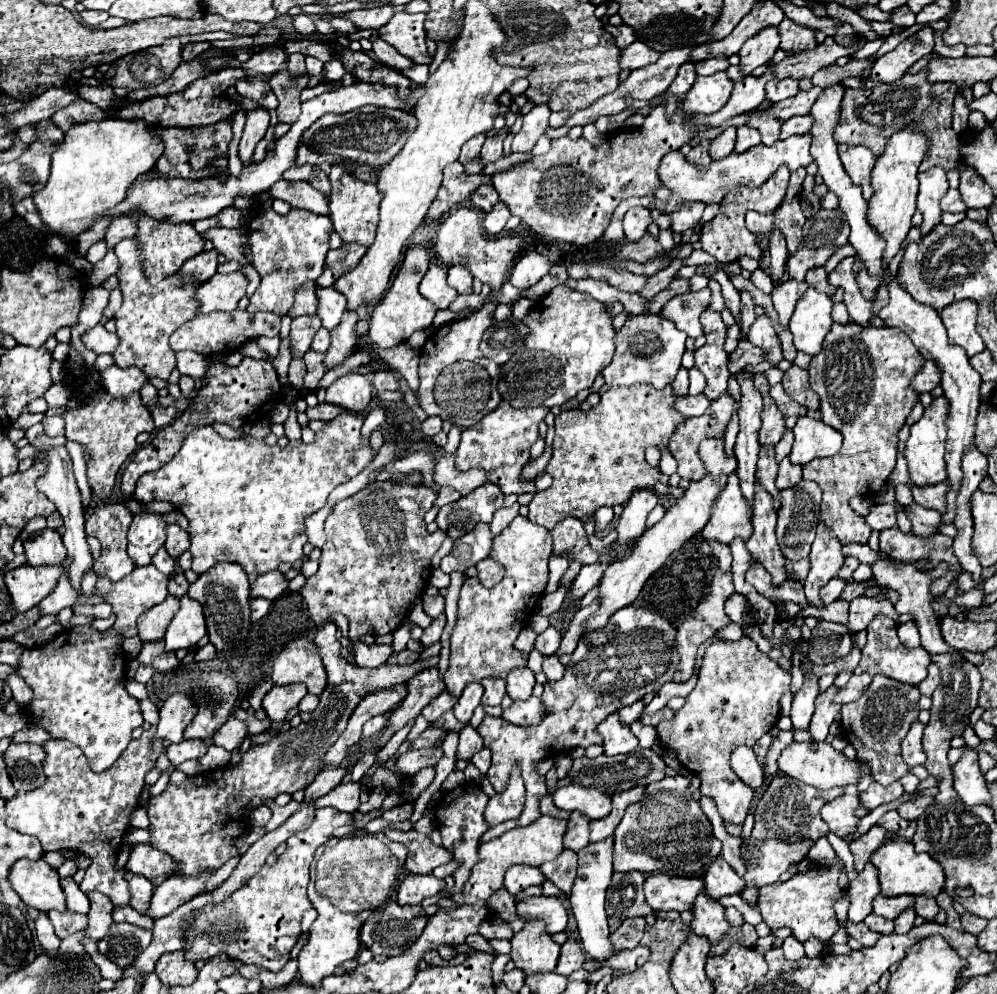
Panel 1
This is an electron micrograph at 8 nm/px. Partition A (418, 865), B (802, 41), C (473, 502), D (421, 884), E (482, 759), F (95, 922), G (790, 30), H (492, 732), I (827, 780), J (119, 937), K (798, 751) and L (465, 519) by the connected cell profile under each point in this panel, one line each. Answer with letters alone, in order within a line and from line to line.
A
B G
C L
D
E
F
H
I K
J

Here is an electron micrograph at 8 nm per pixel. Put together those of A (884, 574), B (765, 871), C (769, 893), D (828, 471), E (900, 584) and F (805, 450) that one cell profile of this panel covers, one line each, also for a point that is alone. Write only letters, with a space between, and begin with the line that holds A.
A E
B
C
D
F

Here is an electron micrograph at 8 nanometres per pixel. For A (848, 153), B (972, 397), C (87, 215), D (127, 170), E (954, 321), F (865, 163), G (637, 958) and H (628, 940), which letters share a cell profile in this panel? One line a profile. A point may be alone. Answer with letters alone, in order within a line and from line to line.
A F
B
C D
E
G
H

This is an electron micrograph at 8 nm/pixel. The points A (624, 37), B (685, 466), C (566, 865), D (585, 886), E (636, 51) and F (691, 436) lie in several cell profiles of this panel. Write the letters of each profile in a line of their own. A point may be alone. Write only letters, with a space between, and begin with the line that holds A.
A
B F
C
D
E

